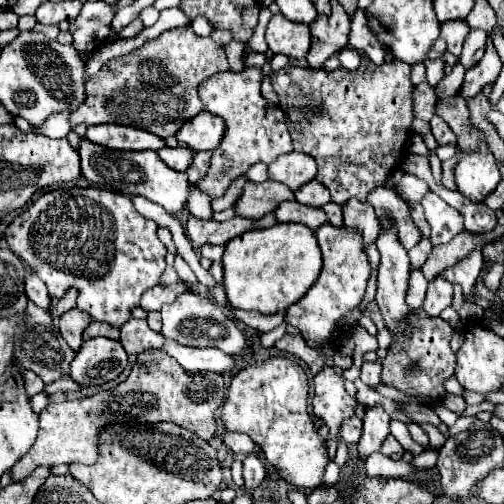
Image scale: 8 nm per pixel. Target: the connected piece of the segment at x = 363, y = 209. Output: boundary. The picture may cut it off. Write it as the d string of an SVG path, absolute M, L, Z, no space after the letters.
M348 200L344 206L344 226L352 226L354 230L362 232L364 248L376 242L376 236L380 232L380 220L374 212L374 206L362 204L358 200Z

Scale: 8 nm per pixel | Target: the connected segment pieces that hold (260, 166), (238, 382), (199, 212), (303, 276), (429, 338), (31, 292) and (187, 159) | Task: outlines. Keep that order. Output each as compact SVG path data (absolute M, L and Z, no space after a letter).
M258 162L250 167L246 173L248 180L253 182L264 182L268 180L268 167L264 163Z
M286 356L268 358L264 362L250 364L248 368L240 370L232 378L230 388L228 388L228 398L222 408L222 420L228 430L248 434L262 448L268 462L278 470L282 480L308 492L308 490L314 490L324 484L324 470L326 470L326 464L330 462L330 458L326 452L326 442L322 442L318 438L316 426L308 414L306 398L308 398L308 376L306 376L304 368L296 360L290 360Z
M196 186L190 188L190 200L188 200L188 210L194 218L212 218L212 208L210 208L210 196L204 192L198 192Z
M280 222L268 230L250 230L230 240L222 264L224 288L234 308L274 314L296 304L312 288L322 270L322 254L310 228Z
M422 308L414 310L410 316L410 336L406 336L406 340L398 340L398 344L392 344L382 360L382 384L392 386L408 396L428 398L430 404L444 400L444 380L454 374L456 364L456 356L450 348L452 334L452 326L442 318L430 318Z
M30 274L26 278L26 296L28 296L30 302L38 304L38 308L50 306L50 294L46 290L46 284L36 274Z
M176 146L176 148L162 148L158 150L158 156L174 170L178 172L186 172L188 166L192 164L192 156L194 152L190 148L184 148L184 146Z

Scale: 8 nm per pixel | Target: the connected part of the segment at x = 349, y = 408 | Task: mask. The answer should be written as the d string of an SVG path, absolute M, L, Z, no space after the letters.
M322 370L314 376L314 398L312 410L318 420L322 420L330 432L338 432L340 422L354 414L356 400L344 390L342 376L336 370Z

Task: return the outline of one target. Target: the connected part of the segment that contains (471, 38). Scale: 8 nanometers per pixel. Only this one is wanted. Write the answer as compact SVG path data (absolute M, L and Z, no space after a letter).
M470 30L470 34L464 40L464 50L460 56L460 62L464 64L464 68L472 68L482 56L484 56L484 48L486 48L486 32L478 32L478 30Z

